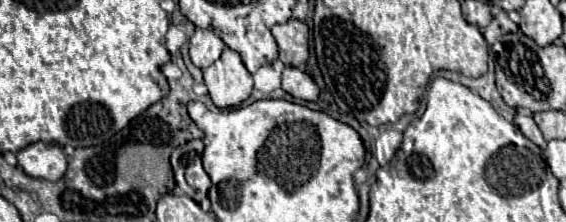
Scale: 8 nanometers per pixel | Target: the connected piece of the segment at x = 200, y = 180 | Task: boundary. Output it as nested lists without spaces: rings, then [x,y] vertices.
[[[192,139],[186,145],[180,145],[170,155],[170,165],[179,190],[184,191],[196,203],[208,197],[210,177],[202,167],[202,139]]]

